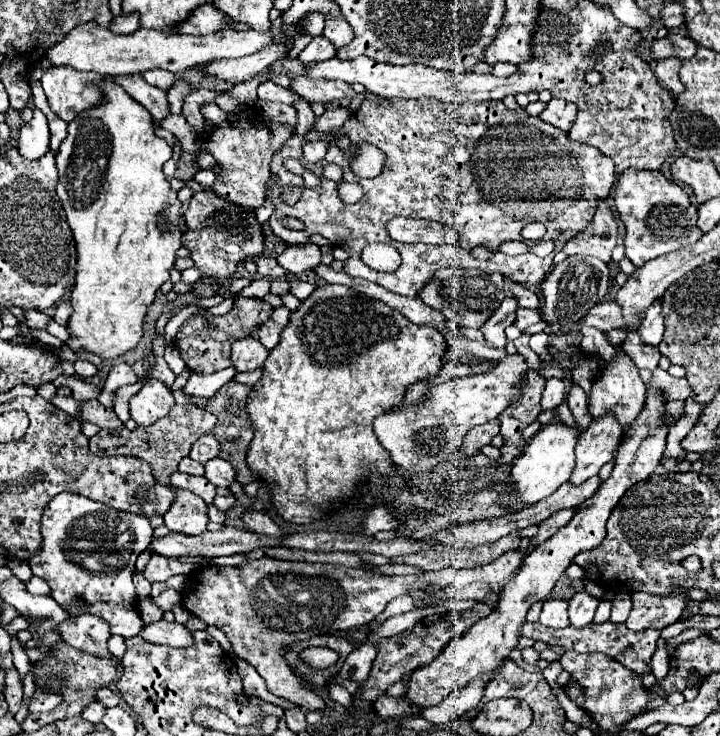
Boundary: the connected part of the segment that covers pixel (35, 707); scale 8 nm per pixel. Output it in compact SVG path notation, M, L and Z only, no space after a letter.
M36 692L32 702L30 702L30 712L50 712L62 702L60 694L42 694Z

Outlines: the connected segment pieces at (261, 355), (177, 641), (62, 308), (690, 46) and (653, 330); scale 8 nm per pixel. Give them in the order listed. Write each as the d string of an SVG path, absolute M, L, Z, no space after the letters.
M248 336L232 344L232 364L236 372L262 368L268 358L268 350L260 344L260 340Z
M166 620L144 626L140 636L148 642L166 644L166 646L172 646L172 648L188 648L188 646L194 644L192 632L186 626L176 624L176 622L166 622Z
M60 302L60 304L56 306L56 310L54 310L54 320L56 320L58 324L66 326L70 314L72 314L72 306L70 306L70 302Z
M668 34L666 38L654 40L654 44L652 44L652 52L658 60L668 58L668 56L688 60L696 54L696 48L698 46L694 44L694 40L690 40L688 36L682 36L682 34Z
M656 298L650 308L646 310L646 316L638 328L638 334L642 340L650 346L656 346L662 340L664 334L664 318L662 318L662 300Z

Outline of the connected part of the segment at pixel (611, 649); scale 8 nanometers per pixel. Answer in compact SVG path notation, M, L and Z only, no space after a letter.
M606 620L604 624L588 624L586 628L546 628L540 622L526 622L522 626L522 636L534 638L534 640L542 640L550 646L562 646L566 650L576 650L576 652L604 652L608 656L612 656L614 660L622 662L626 668L634 670L636 674L650 674L652 672L652 654L656 652L656 642L660 638L658 632L654 630L646 630L646 632L630 632L624 624L614 624L610 620Z

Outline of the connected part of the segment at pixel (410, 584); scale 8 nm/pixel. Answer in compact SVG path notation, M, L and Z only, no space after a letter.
M562 510L550 516L550 520L544 520L540 524L538 536L530 540L524 552L510 550L494 562L470 570L446 568L438 572L422 572L416 576L380 576L370 570L356 570L332 564L286 562L268 556L262 556L238 568L206 564L188 574L182 590L182 606L208 626L218 626L228 636L234 652L242 660L250 662L266 680L266 686L272 694L286 698L306 710L326 710L324 700L312 690L300 686L298 678L286 666L284 654L294 642L368 624L386 608L390 600L404 596L414 588L424 590L428 586L464 586L476 580L488 584L494 590L502 590L502 586L520 568L524 556L548 538L552 538L562 526L566 526L574 512L576 510Z

